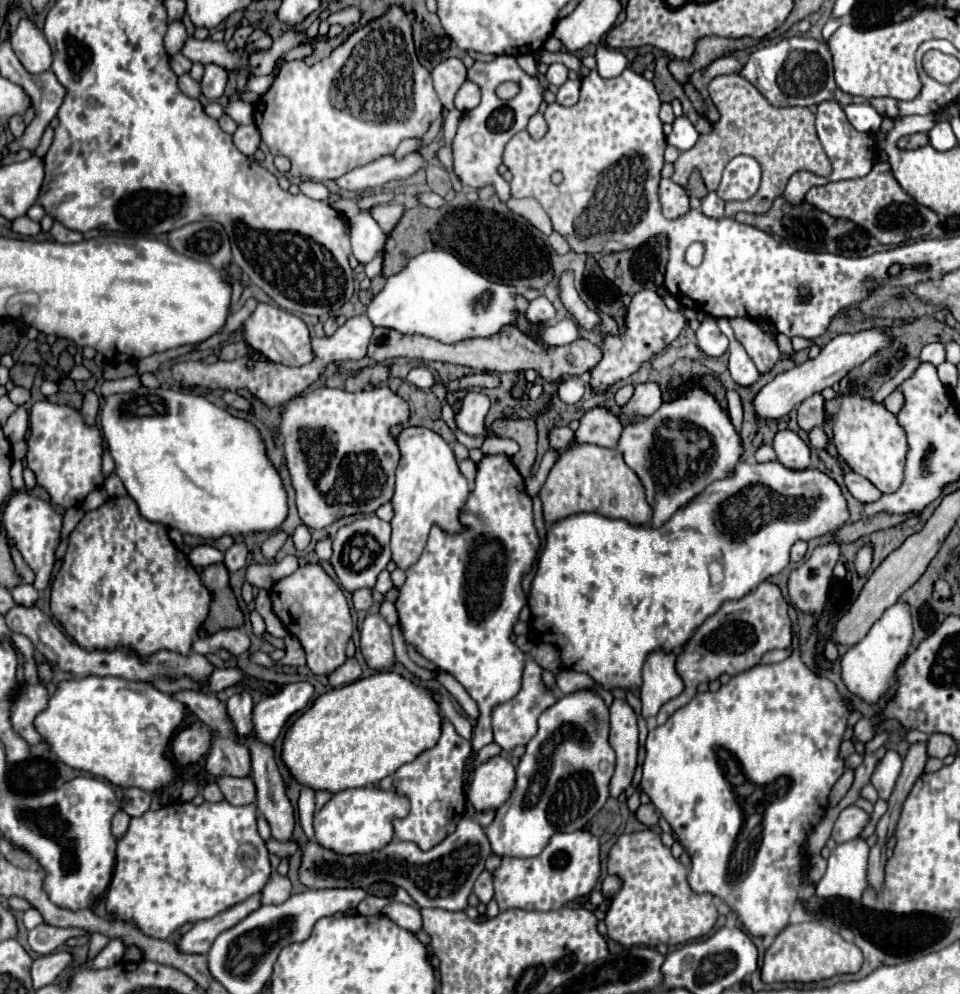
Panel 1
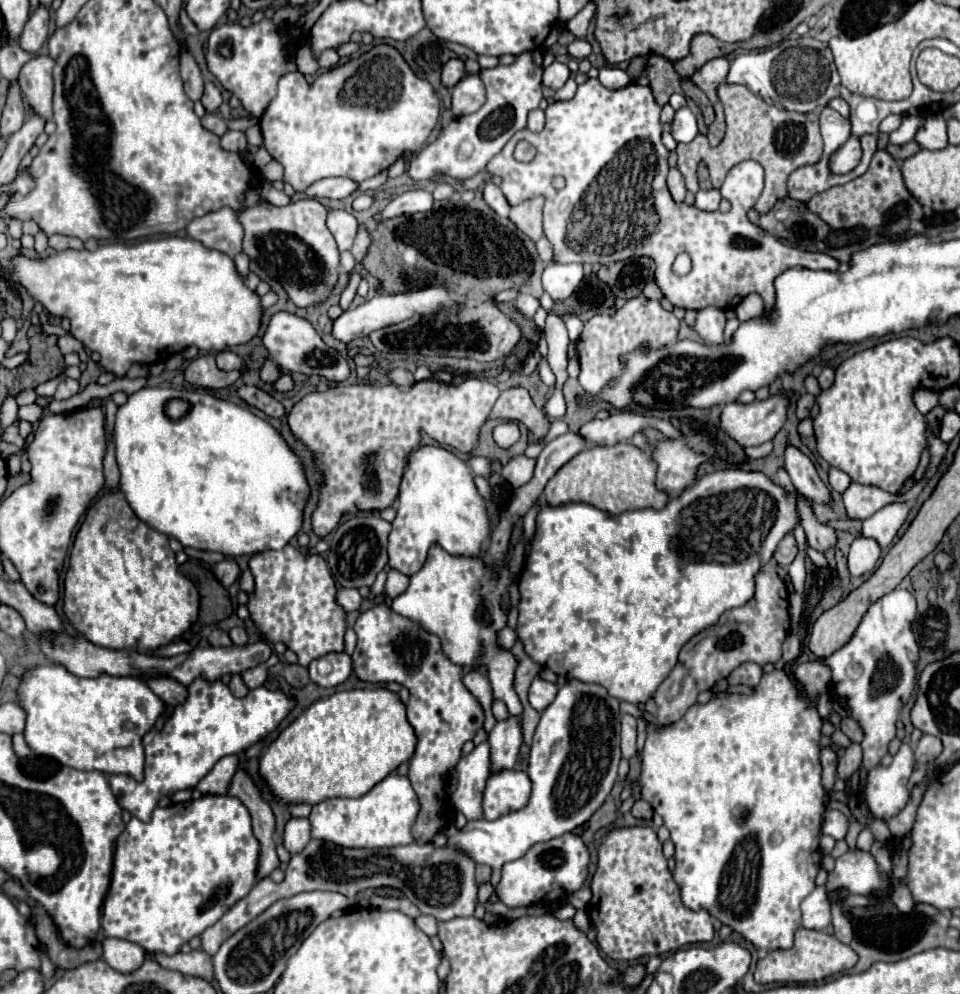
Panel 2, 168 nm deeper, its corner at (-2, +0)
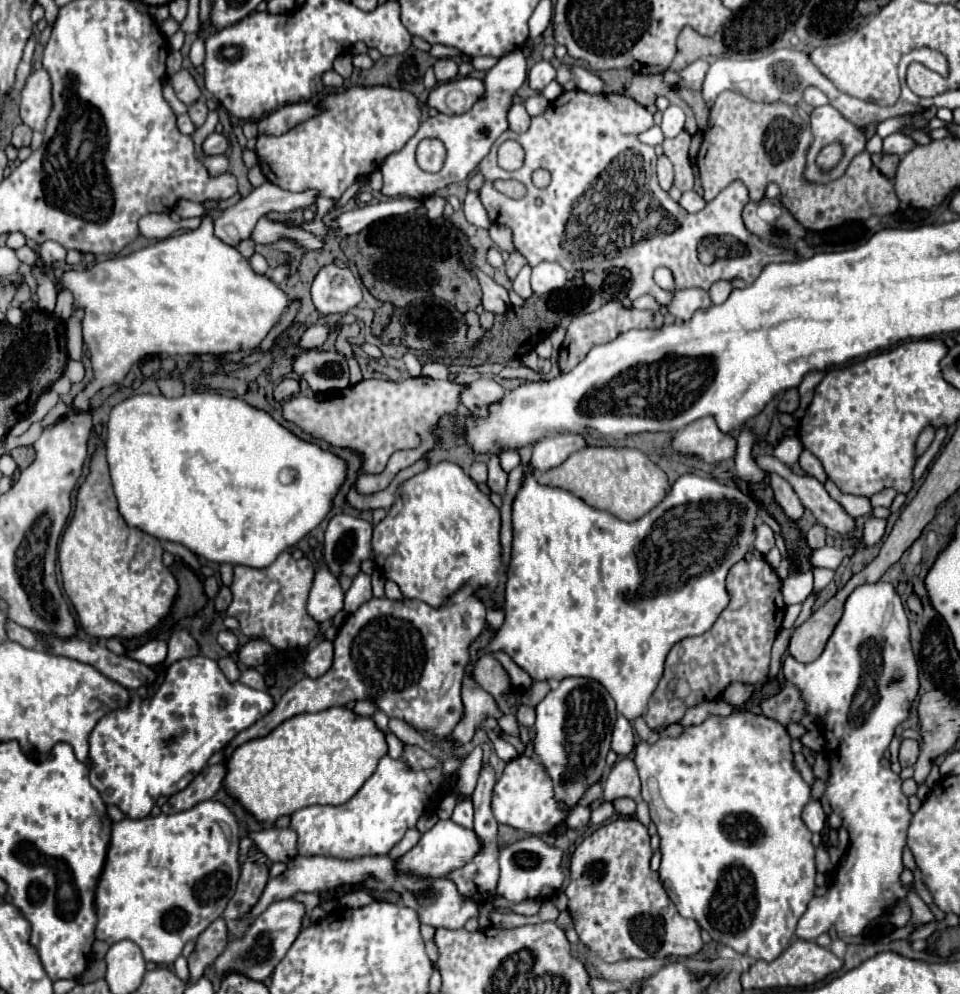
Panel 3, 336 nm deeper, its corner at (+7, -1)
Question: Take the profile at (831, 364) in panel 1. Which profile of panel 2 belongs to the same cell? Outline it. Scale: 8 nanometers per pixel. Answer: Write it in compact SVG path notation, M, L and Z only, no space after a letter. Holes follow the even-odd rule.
M780 392L750 404L726 404L720 416L720 428L724 428L740 446L758 446L772 440L784 426L788 418L788 402L790 394Z

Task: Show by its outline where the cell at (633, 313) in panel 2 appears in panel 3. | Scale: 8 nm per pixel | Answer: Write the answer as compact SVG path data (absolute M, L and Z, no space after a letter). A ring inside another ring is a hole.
M609 301L607 305L603 305L601 309L597 309L593 313L577 315L571 321L571 325L567 327L567 337L559 349L561 373L569 373L595 345L609 343L631 329L661 329L661 327L663 327L663 315L659 311L639 311L633 307L623 307L619 301Z

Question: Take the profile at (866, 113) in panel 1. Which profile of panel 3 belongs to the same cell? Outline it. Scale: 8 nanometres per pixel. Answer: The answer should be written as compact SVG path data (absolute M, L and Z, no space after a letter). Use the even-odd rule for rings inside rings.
M807 87L807 89L805 89L803 101L809 103L811 107L819 107L819 105L827 105L827 103L829 103L827 97L825 97L819 89L815 89L815 87Z

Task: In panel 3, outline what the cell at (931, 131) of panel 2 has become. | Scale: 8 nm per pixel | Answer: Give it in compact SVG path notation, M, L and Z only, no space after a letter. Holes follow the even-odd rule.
M891 133L889 137L883 139L883 153L903 157L907 151L913 149L913 145L915 143L907 135L903 135L903 133Z

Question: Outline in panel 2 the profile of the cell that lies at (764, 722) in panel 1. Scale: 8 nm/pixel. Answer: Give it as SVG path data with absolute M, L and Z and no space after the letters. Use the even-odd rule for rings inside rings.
M780 668L770 674L762 674L758 686L752 688L752 694L730 694L722 698L712 698L706 704L694 704L682 720L664 726L662 730L650 730L642 754L642 776L640 776L640 796L658 812L664 820L664 826L670 830L670 838L676 846L676 868L674 880L680 886L682 902L692 908L706 908L722 924L728 924L734 932L740 932L748 942L758 950L776 950L790 948L794 932L800 926L800 902L814 890L814 878L820 870L820 826L826 812L826 790L822 786L822 764L820 764L820 736L822 736L822 718L816 710L816 704L802 696L796 688L792 676Z

